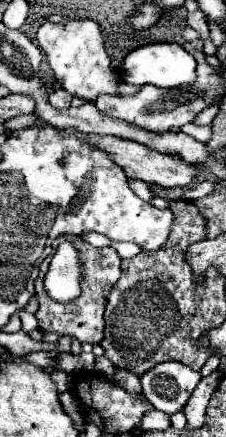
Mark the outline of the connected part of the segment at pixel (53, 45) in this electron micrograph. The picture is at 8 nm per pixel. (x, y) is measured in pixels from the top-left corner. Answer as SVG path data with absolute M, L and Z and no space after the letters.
M70 20L66 24L46 22L40 26L38 44L48 56L48 62L58 80L62 80L62 88L72 96L84 98L86 102L94 102L98 96L118 96L118 74L112 68L112 60L104 50L104 40L100 34L100 26L94 20Z

